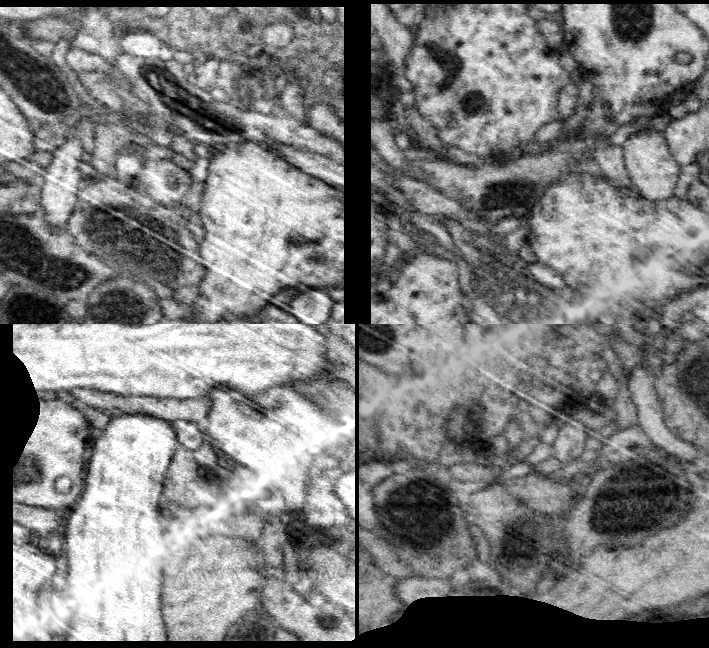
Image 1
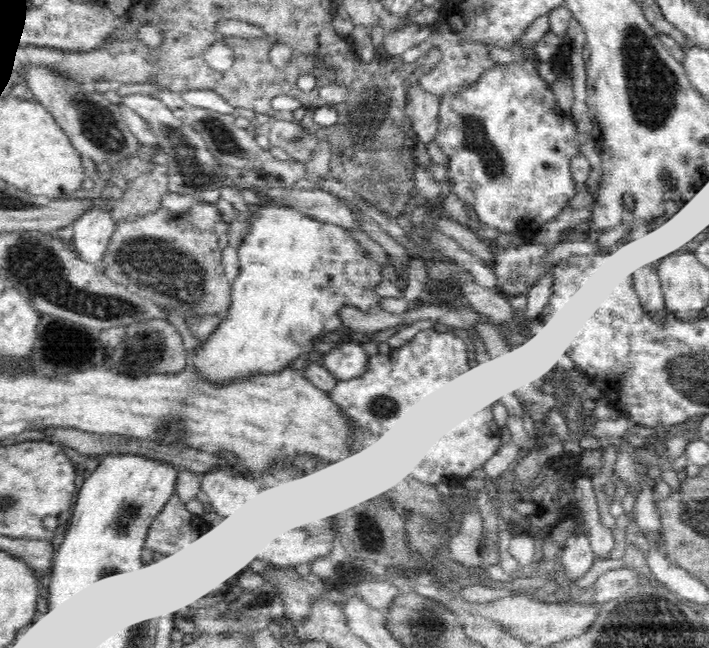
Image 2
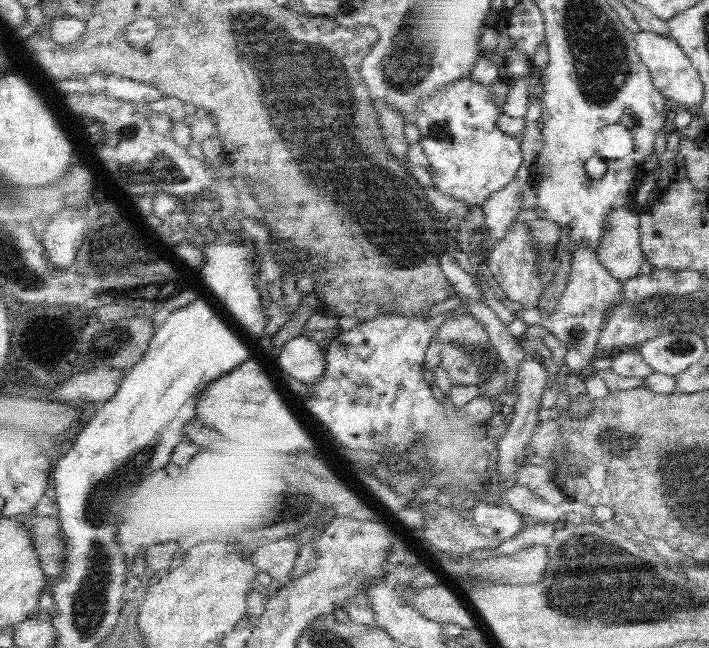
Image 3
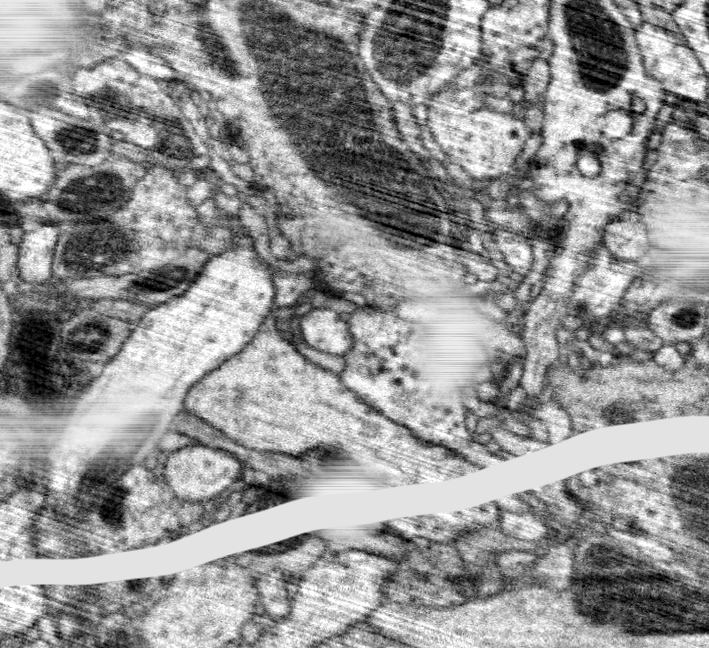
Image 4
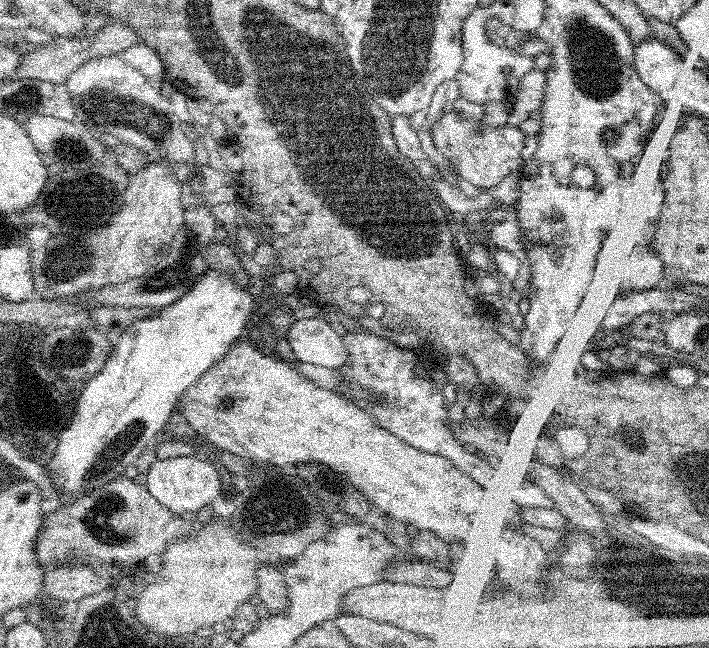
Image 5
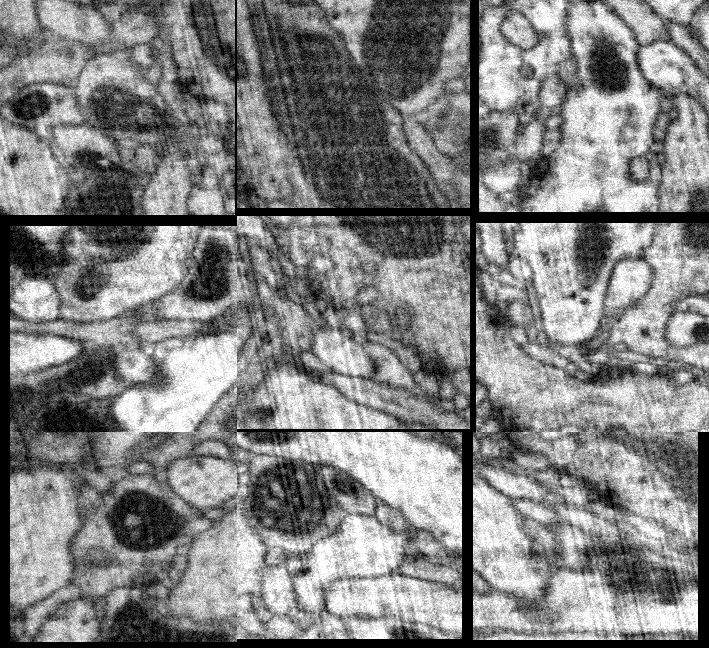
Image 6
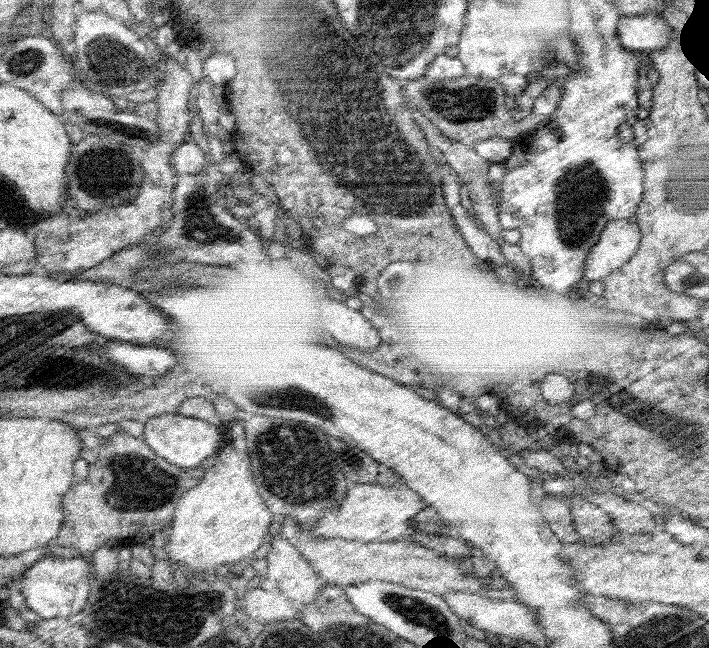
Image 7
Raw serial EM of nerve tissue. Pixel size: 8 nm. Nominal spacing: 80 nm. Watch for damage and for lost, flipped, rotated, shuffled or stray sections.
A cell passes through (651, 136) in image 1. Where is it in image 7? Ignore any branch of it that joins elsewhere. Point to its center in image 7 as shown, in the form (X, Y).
(621, 240)

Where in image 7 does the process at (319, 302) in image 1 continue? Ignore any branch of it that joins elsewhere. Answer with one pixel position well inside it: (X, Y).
(349, 327)

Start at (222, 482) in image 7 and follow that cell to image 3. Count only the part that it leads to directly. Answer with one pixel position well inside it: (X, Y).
(205, 598)

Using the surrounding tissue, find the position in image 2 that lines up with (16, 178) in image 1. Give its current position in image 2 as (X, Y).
(56, 204)

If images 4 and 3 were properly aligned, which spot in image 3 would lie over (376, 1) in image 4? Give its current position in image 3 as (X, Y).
(373, 15)

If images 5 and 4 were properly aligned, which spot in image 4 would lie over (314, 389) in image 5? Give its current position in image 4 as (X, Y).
(333, 381)

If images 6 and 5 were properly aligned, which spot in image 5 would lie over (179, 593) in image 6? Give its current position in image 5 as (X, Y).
(160, 595)

